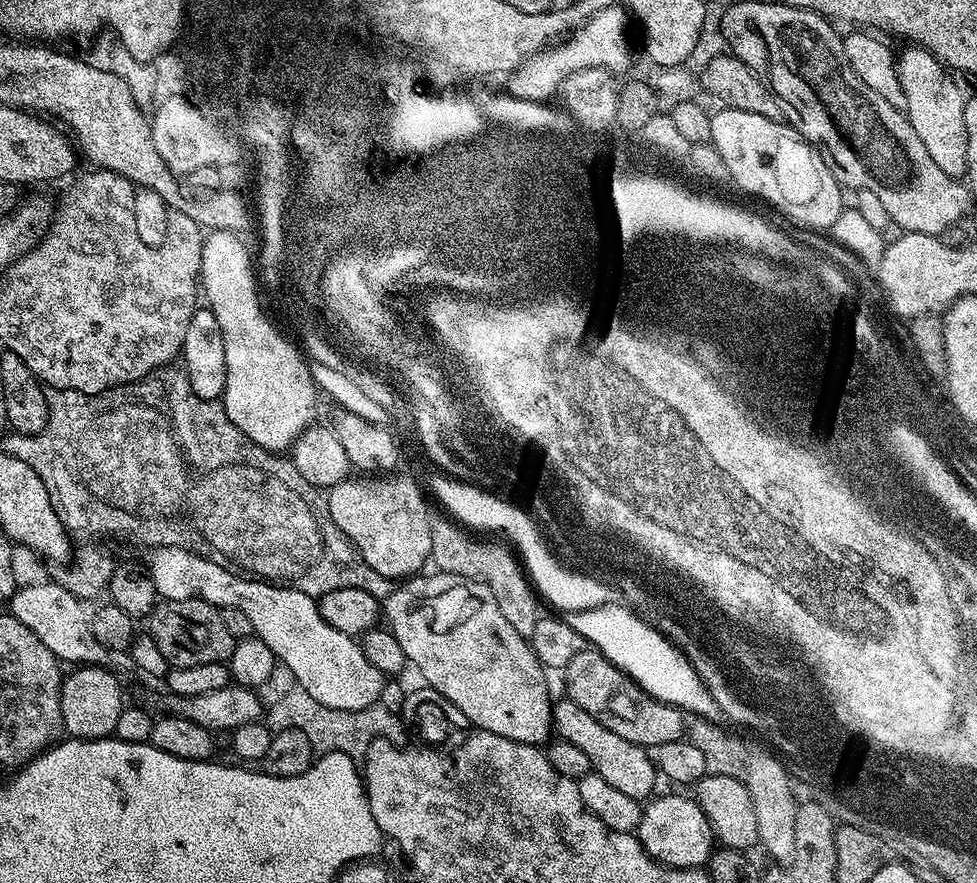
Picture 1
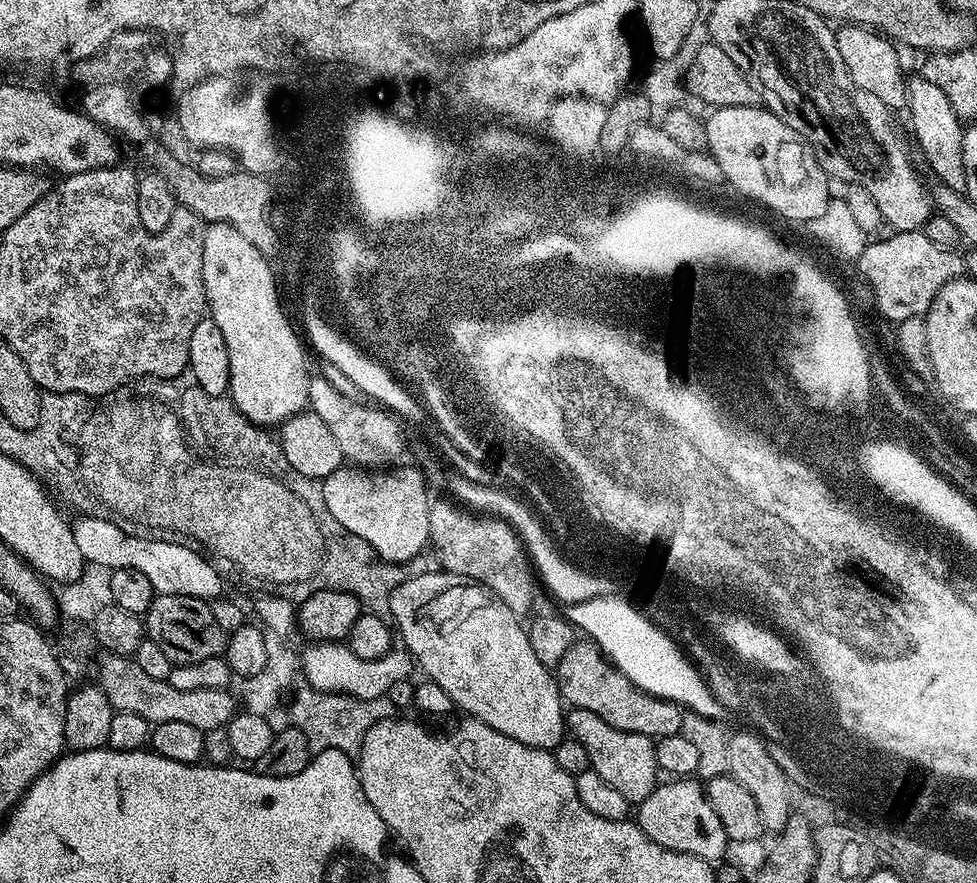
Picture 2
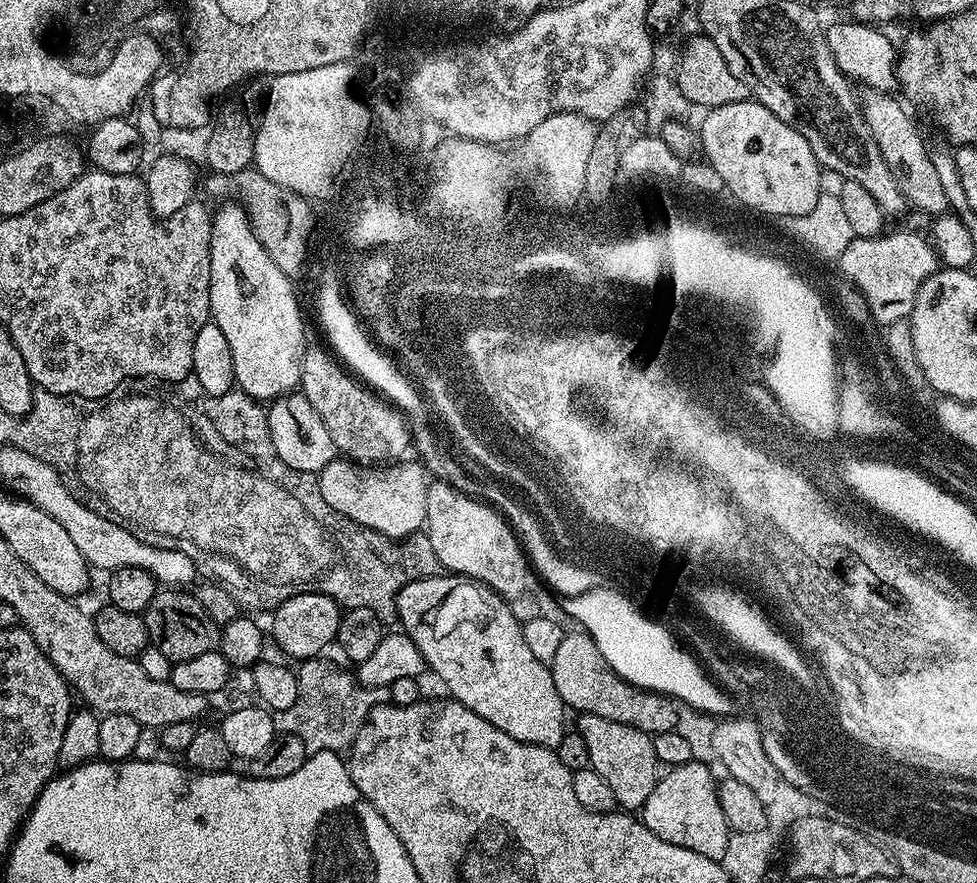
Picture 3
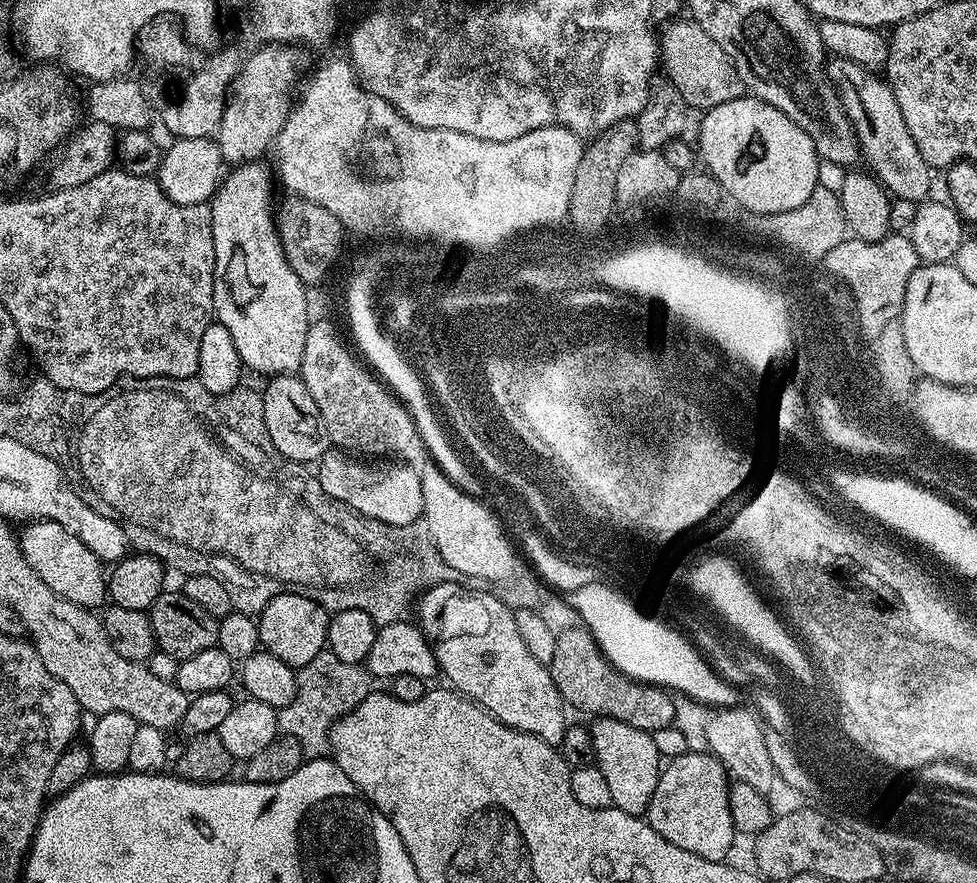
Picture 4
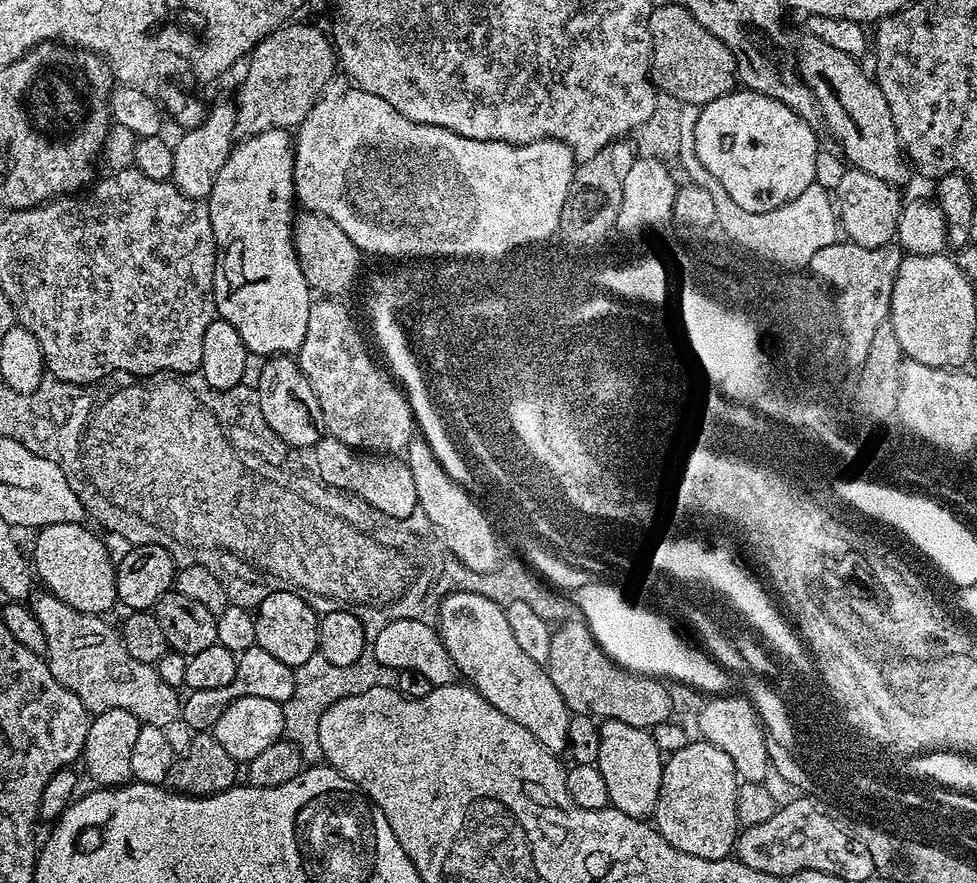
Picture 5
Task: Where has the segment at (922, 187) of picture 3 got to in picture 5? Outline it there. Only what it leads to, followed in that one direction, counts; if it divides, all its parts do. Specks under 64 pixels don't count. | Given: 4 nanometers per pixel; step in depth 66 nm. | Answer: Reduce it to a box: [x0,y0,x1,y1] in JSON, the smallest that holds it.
[795,34,910,186]

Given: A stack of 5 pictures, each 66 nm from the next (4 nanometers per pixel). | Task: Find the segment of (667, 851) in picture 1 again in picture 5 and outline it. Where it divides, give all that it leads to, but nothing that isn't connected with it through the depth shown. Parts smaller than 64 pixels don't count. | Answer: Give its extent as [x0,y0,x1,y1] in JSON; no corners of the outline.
[652,740,740,864]

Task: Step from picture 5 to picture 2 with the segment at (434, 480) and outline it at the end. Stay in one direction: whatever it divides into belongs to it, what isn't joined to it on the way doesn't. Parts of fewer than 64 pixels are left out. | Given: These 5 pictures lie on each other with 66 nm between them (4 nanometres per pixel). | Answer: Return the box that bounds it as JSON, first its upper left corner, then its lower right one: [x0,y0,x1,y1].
[428,499,538,614]

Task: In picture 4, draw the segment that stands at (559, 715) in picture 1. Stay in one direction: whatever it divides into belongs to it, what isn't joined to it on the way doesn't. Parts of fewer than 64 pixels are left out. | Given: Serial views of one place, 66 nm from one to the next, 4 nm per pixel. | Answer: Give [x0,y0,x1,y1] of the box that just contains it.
[591,716,662,818]

